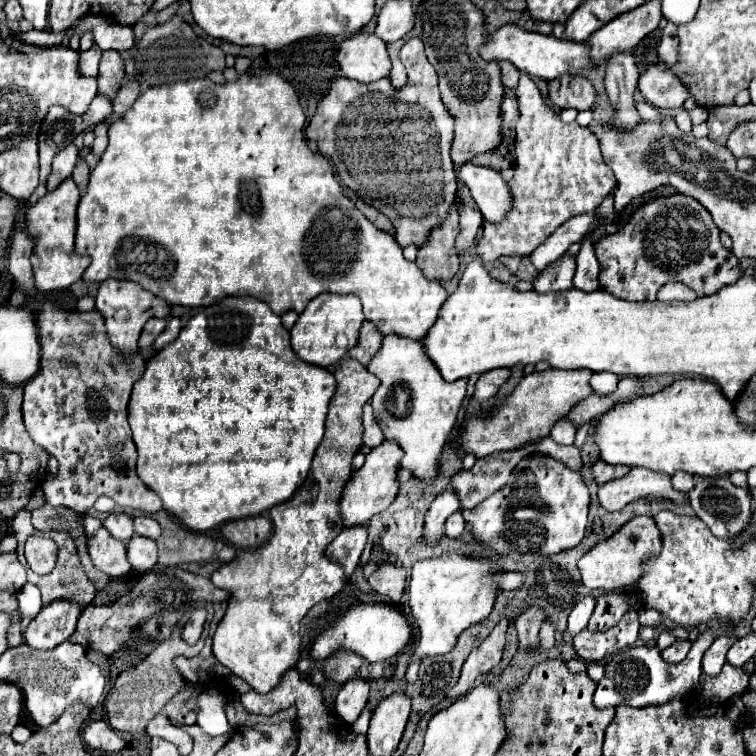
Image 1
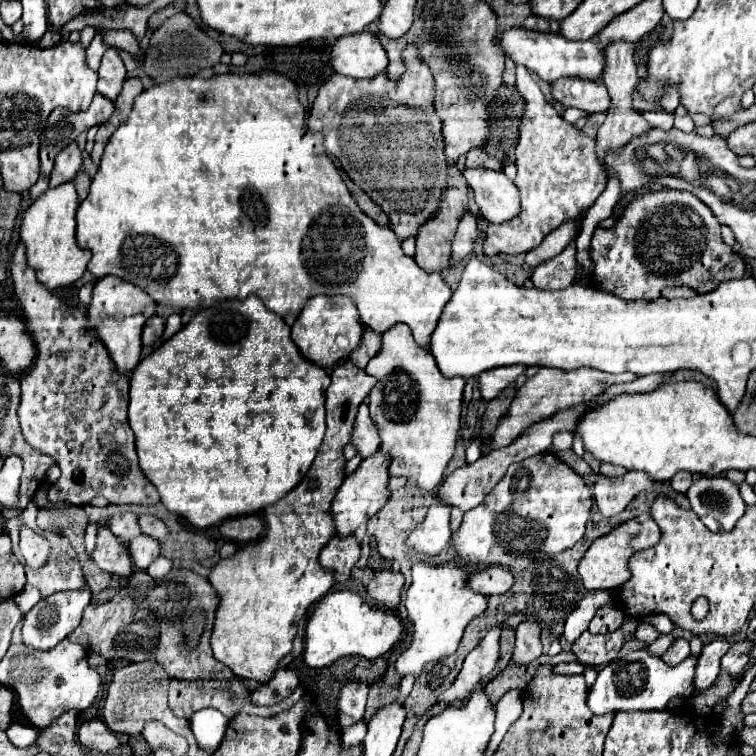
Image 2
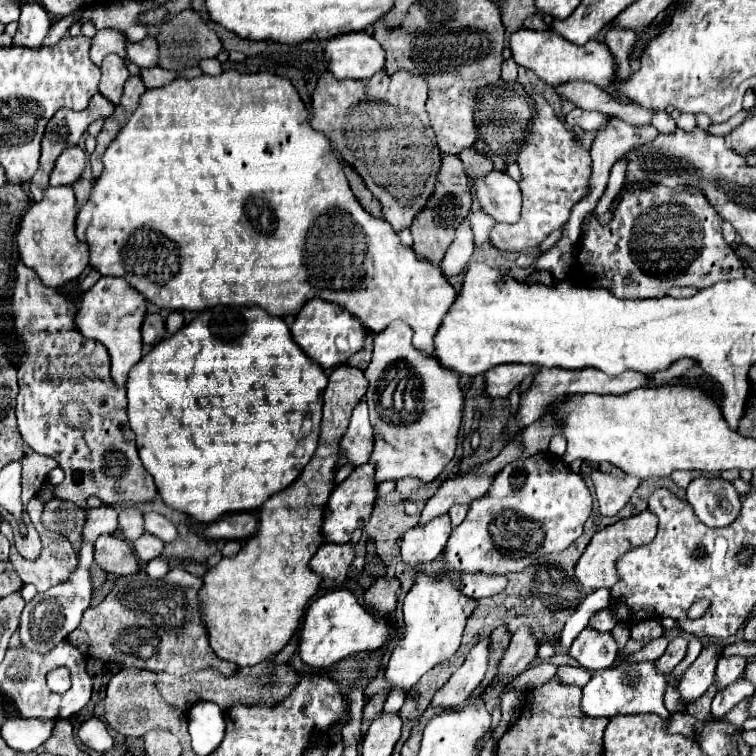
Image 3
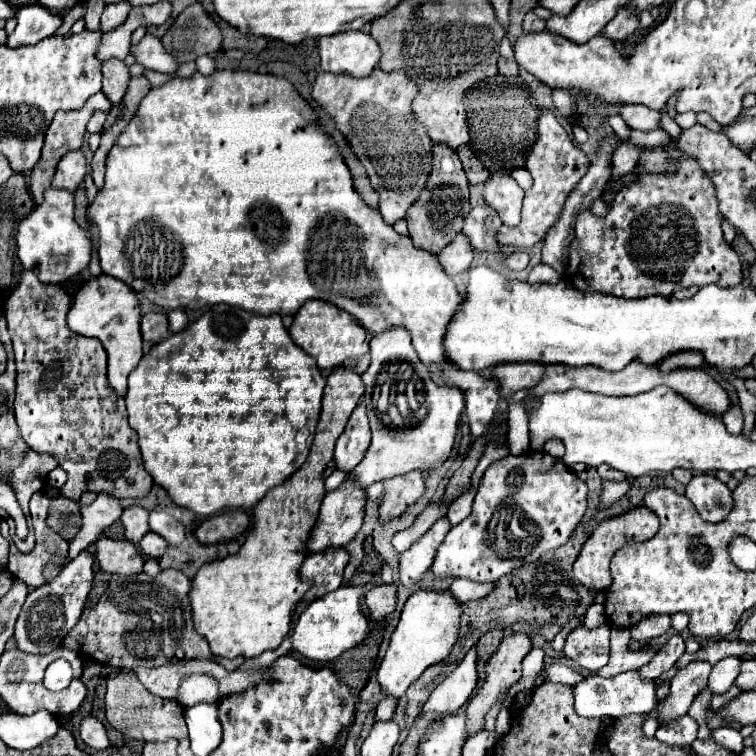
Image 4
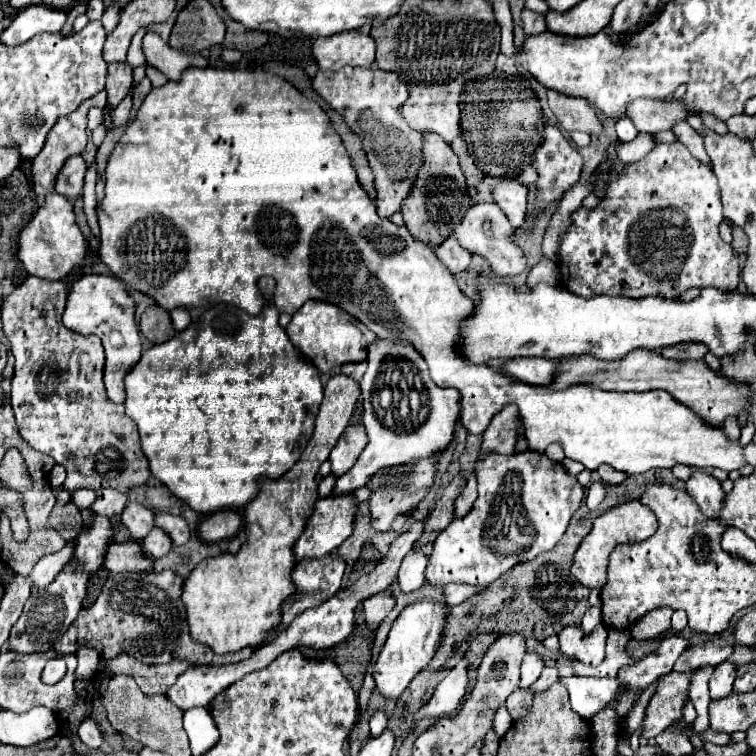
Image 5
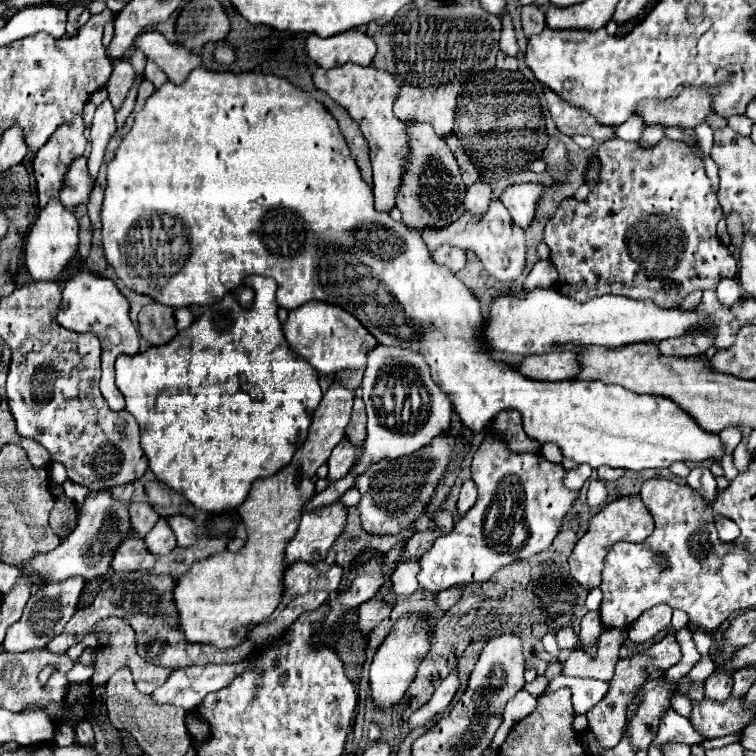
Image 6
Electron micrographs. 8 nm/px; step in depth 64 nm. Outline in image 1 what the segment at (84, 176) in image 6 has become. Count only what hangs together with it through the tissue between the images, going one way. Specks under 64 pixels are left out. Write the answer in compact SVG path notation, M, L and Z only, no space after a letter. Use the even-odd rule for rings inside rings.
M68 144L66 148L62 148L56 156L54 156L54 162L52 162L52 172L48 176L48 182L46 182L46 188L48 190L54 190L62 180L66 180L74 166L78 162L78 148L74 144Z

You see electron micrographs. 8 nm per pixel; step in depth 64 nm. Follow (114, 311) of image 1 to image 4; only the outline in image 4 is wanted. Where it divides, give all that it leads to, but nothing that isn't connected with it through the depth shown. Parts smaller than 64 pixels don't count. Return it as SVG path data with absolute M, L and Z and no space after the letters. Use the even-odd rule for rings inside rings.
M98 276L88 280L74 296L68 312L68 326L82 334L98 338L108 352L108 380L118 396L126 392L128 374L136 368L142 358L142 336L140 336L140 302L132 288L112 276Z

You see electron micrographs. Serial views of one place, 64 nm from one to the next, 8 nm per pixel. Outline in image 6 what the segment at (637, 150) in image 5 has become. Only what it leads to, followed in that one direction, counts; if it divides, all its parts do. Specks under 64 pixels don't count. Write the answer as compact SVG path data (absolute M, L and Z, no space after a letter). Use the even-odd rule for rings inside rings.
M648 128L648 130L644 130L644 134L638 140L638 146L652 148L654 144L658 144L664 138L664 132L666 132L664 128Z

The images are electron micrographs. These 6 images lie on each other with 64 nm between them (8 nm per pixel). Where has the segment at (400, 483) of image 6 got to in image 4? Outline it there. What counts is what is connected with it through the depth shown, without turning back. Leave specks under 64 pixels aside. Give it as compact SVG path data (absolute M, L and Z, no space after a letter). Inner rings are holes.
M410 472L406 476L398 476L394 480L384 482L384 502L380 506L380 520L388 522L400 516L408 506L412 506L424 492L422 472Z

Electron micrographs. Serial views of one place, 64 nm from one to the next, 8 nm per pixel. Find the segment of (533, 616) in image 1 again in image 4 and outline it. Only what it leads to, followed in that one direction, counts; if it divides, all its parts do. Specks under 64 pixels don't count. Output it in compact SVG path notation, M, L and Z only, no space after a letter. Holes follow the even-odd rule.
M514 632L506 636L498 652L492 654L486 666L486 682L480 688L480 692L474 698L470 698L466 708L472 734L484 728L484 716L490 710L490 706L500 698L500 692L520 680L522 660L530 650L532 640L524 632Z

